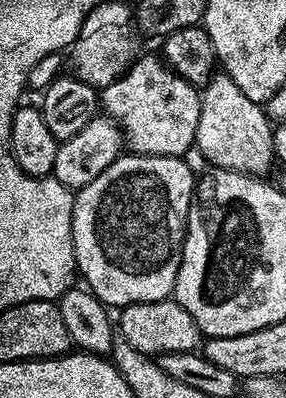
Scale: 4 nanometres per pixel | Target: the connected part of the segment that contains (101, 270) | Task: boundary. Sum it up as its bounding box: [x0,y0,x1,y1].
[73,155,195,307]

